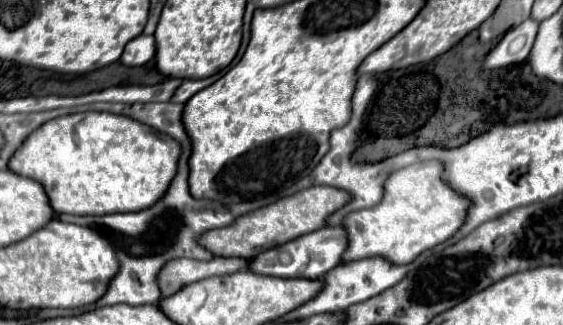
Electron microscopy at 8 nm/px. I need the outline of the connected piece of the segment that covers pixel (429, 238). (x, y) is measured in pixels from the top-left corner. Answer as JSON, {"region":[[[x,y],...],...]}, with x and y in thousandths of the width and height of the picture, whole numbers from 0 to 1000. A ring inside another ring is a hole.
{"region":[[[776,495],[716,514],[691,538],[680,612],[666,637],[627,649],[609,674],[616,766],[606,815],[652,791],[680,791],[698,815],[723,815],[744,778],[794,742],[819,698],[829,637],[829,612],[808,600],[783,557],[783,508]]]}

